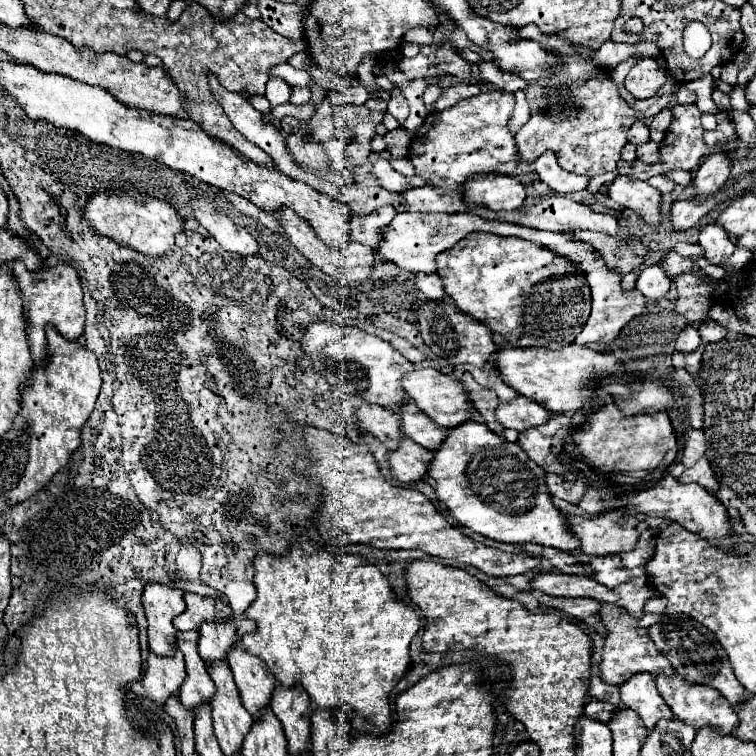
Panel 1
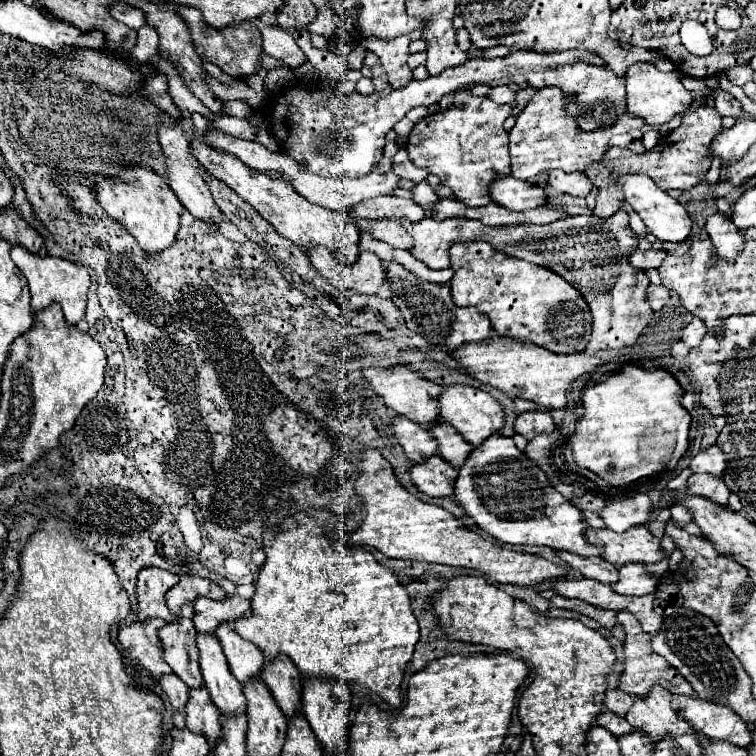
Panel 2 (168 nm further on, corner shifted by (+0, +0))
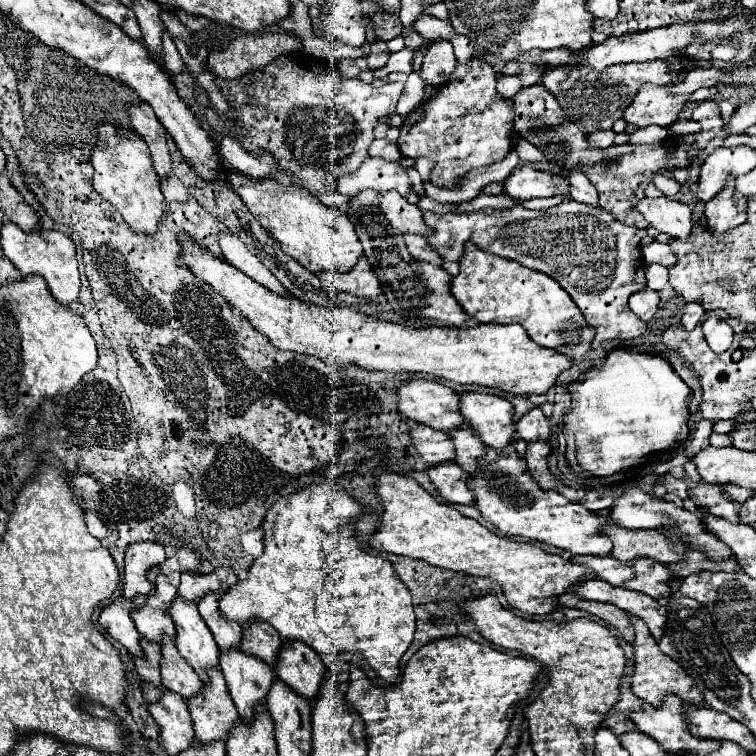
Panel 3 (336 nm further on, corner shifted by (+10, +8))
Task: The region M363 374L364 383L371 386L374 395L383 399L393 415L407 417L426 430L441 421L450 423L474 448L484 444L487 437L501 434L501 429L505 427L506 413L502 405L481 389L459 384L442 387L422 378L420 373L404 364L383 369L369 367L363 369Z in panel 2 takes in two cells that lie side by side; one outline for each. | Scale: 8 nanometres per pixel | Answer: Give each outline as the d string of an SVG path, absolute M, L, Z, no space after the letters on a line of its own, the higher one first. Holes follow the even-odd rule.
M404 364L390 366L389 368L369 367L363 369L364 383L371 386L374 395L383 399L384 404L393 415L407 417L410 421L430 430L432 426L441 422L439 397L443 392L442 385L427 381L420 373L413 371Z
M459 384L444 386L442 395L439 397L439 404L441 420L455 427L457 433L465 436L466 441L470 442L474 448L484 444L487 437L501 434L501 429L506 424L506 413L497 399L488 392L485 393L472 386Z

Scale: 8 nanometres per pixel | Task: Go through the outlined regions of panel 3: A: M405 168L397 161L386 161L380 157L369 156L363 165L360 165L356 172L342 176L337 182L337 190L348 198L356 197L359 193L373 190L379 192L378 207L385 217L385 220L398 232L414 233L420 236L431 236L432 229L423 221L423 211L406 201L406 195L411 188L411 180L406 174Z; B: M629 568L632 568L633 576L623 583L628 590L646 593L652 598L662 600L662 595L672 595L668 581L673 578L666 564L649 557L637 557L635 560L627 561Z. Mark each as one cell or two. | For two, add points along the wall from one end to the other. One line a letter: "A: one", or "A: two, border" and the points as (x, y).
A: two, border (379, 192), (392, 189), (405, 198)
B: one

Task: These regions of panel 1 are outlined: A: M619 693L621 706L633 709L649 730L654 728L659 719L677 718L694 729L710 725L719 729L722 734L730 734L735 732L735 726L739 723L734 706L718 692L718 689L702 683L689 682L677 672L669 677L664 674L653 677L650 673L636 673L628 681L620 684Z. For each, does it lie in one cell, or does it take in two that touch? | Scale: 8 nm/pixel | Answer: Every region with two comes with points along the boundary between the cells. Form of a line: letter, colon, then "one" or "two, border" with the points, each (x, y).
A: two, border (654, 677), (653, 680), (657, 691), (675, 717)

